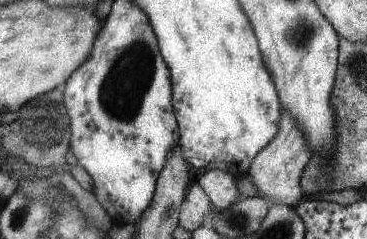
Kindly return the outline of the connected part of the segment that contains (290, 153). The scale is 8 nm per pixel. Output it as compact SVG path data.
M282 109L282 119L279 131L274 139L253 158L249 175L254 178L258 186L259 196L266 198L269 204L279 203L297 207L303 200L307 200L307 193L302 188L302 175L312 157L310 143L306 134L299 129L298 119L287 109Z

